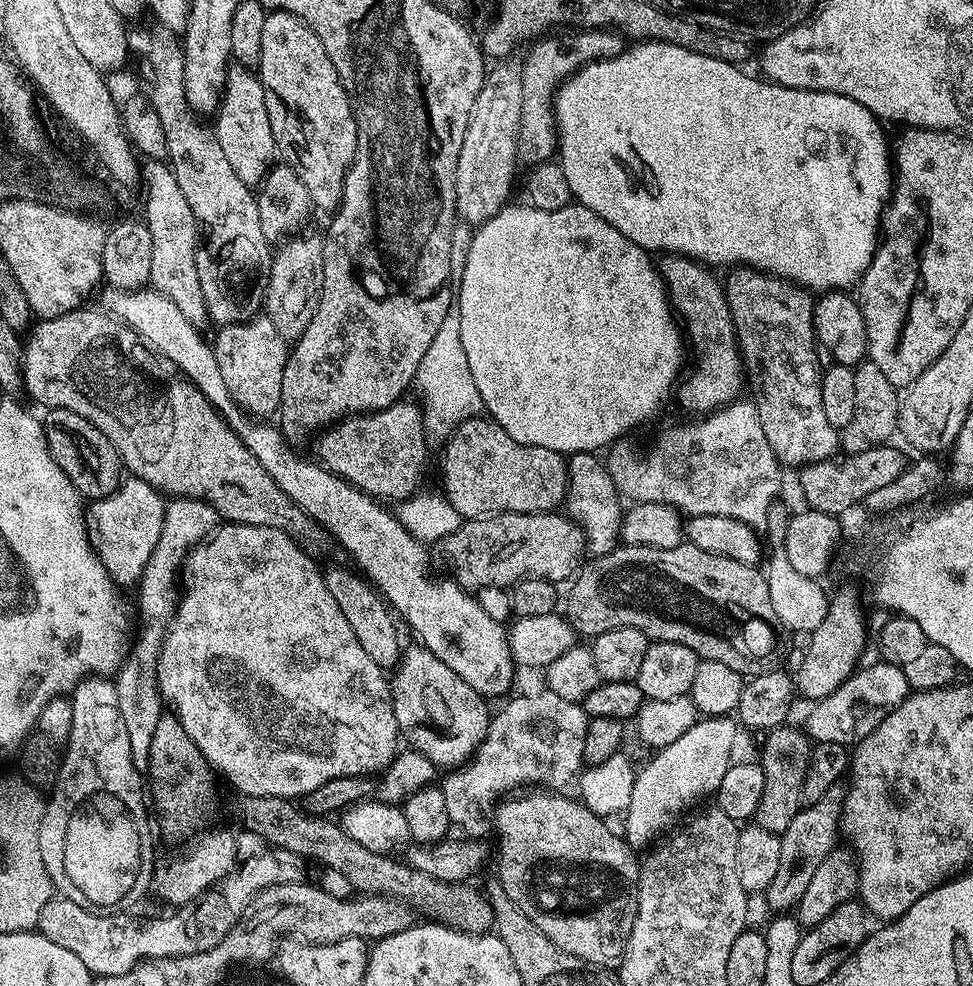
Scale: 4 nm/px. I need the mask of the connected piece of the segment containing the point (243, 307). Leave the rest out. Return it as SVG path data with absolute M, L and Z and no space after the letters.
M212 152L212 156L216 156L216 164L220 164L220 176L216 176L216 180L196 184L196 180L188 176L188 180L176 181L178 186L184 184L182 194L188 192L186 202L190 202L197 225L203 229L196 250L196 265L204 304L208 307L207 319L213 320L216 326L244 325L257 319L264 308L274 259L273 245L266 234L262 234L253 191L234 174L234 168L226 162L226 154Z

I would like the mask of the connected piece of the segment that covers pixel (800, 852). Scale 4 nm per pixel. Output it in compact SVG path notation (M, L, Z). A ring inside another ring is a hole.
M831 799L819 800L817 804L801 807L796 817L786 826L784 832L779 833L780 857L778 870L774 878L770 878L770 886L763 891L767 904L767 911L772 914L784 914L795 909L802 898L802 890L810 882L814 870L822 866L822 862L833 855L832 842L838 838L838 808L831 804Z

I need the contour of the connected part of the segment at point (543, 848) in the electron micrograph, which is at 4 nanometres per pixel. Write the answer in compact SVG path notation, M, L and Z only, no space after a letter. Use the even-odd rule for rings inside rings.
M528 796L525 800L512 800L509 804L503 804L499 805L499 807L501 806L500 813L496 816L496 822L500 826L500 876L498 876L498 883L502 886L502 890L506 890L510 902L514 902L514 906L518 906L518 910L522 910L522 914L526 918L530 918L530 922L534 922L536 929L546 938L550 938L550 942L554 942L554 946L558 946L562 951L574 954L588 964L615 965L623 957L624 947L628 944L630 930L634 926L636 917L636 891L640 877L637 853L628 845L628 841L624 839L623 835L616 833L615 836L603 824L605 821L591 809L585 807L579 799L567 800L564 796Z

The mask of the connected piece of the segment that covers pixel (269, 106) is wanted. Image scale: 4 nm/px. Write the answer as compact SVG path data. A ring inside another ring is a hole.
M275 10L269 11L262 22L262 58L258 79L264 88L266 114L270 114L270 130L279 159L296 175L306 188L313 209L331 213L339 208L344 193L344 179L356 153L356 123L348 92L340 85L338 70L316 37L305 30L293 17Z

